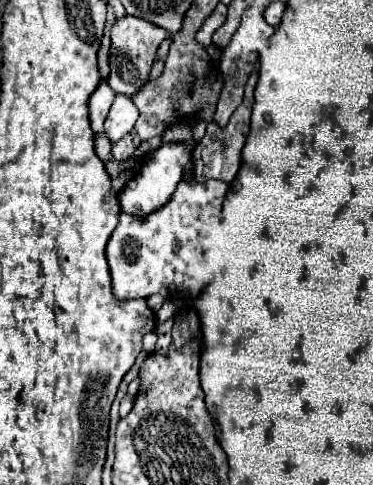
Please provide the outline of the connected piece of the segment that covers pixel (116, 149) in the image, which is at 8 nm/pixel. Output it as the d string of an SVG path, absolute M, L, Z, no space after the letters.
M125 135L121 141L117 141L113 145L113 157L117 157L117 161L123 161L123 159L129 159L133 157L133 151L135 151L135 145L133 145L133 137L131 135Z

